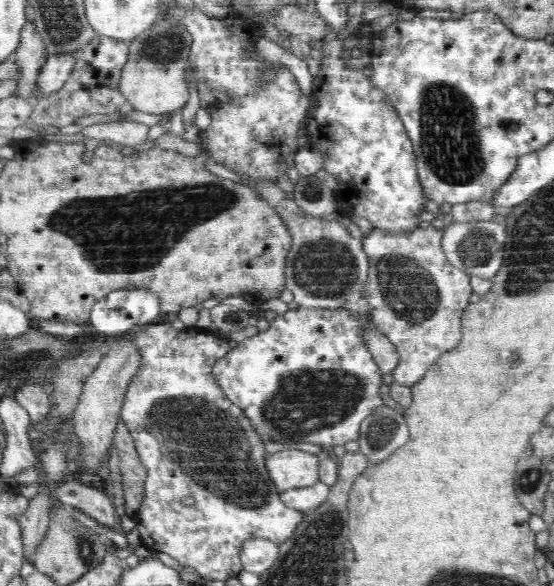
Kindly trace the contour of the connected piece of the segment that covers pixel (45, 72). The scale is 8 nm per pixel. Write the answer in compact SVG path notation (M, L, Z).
M76 53L74 54L58 54L48 56L40 73L38 73L38 99L43 99L50 93L58 91L65 83L74 65L76 65Z

